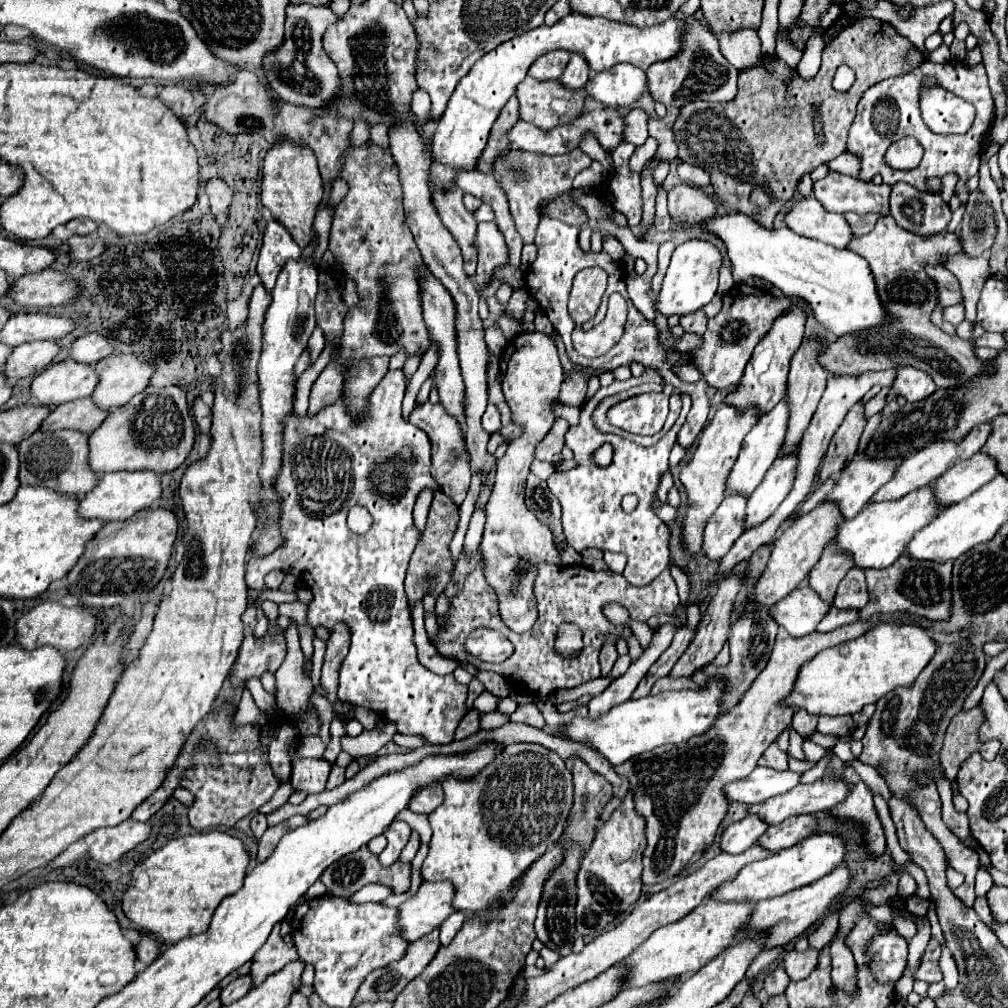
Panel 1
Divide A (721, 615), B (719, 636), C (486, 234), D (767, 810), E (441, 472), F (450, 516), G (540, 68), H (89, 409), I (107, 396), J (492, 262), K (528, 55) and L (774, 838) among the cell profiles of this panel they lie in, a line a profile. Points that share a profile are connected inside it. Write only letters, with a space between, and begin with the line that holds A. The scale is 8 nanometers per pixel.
A B
C J
D
E
F
G
H
I
K
L

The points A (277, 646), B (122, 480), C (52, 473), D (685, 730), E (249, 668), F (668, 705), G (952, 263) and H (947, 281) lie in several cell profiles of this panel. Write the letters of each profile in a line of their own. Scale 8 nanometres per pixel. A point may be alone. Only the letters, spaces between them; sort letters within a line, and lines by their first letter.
A E
B
C
D F
G
H

